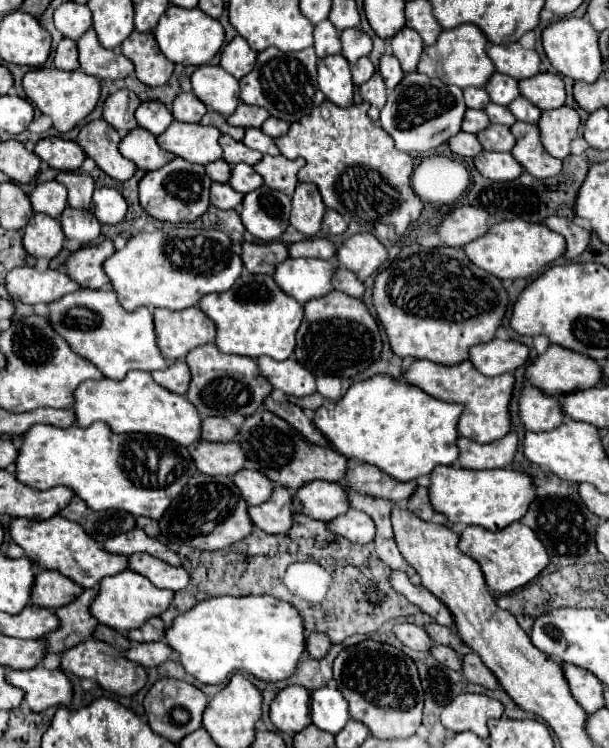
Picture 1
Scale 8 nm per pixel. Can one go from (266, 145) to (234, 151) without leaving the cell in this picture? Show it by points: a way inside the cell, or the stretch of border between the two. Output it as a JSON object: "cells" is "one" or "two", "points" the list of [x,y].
{"cells":"two","points":[[242,141],[248,148],[251,148],[252,150],[257,150],[258,152],[261,152],[263,155]]}

